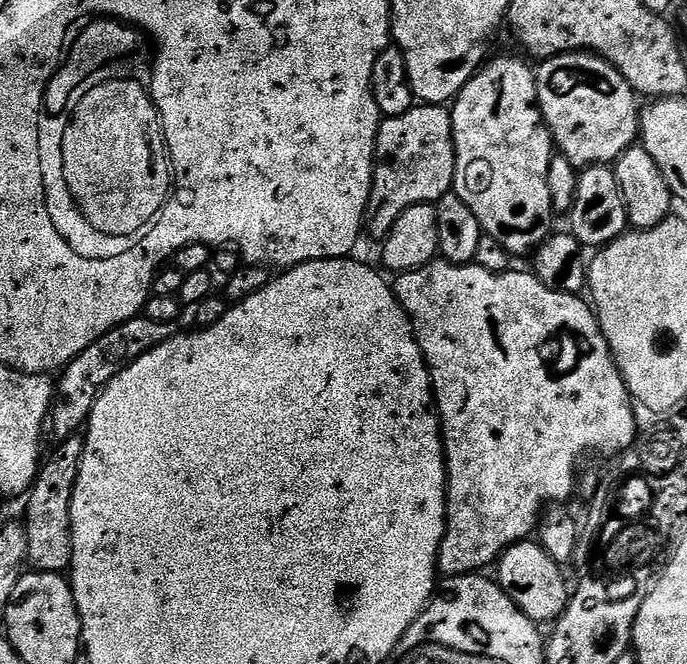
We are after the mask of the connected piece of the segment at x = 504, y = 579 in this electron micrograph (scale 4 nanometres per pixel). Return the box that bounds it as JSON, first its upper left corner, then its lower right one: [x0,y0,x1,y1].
[495,539,570,626]

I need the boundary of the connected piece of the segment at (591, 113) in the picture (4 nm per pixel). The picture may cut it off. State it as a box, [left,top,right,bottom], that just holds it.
[535,52,641,169]

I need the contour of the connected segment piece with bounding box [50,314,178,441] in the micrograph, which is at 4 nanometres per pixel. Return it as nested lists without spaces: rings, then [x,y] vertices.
[[[147,315],[135,316],[133,320],[127,320],[122,326],[102,334],[98,342],[86,346],[78,358],[74,358],[68,363],[68,367],[63,369],[58,380],[58,391],[54,396],[54,403],[50,413],[50,432],[56,435],[57,441],[68,439],[69,436],[77,435],[87,425],[88,416],[92,412],[94,402],[100,397],[100,392],[108,383],[126,366],[133,364],[142,354],[154,350],[154,346],[162,346],[170,338],[178,334],[176,324],[163,324],[148,319]]]

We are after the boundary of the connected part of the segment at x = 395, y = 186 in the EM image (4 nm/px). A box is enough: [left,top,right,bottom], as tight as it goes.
[363,103,456,242]

